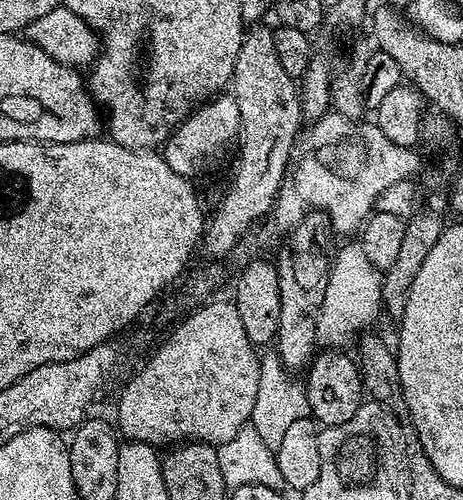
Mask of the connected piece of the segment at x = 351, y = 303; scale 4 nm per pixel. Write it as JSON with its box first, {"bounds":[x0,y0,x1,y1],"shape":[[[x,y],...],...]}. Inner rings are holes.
{"bounds":[317,241,382,349],"shape":[[[349,241],[346,247],[332,256],[329,264],[327,293],[323,297],[323,309],[319,313],[317,343],[325,349],[345,349],[360,336],[368,332],[369,327],[382,314],[381,284],[382,272],[363,253],[360,242]]]}

